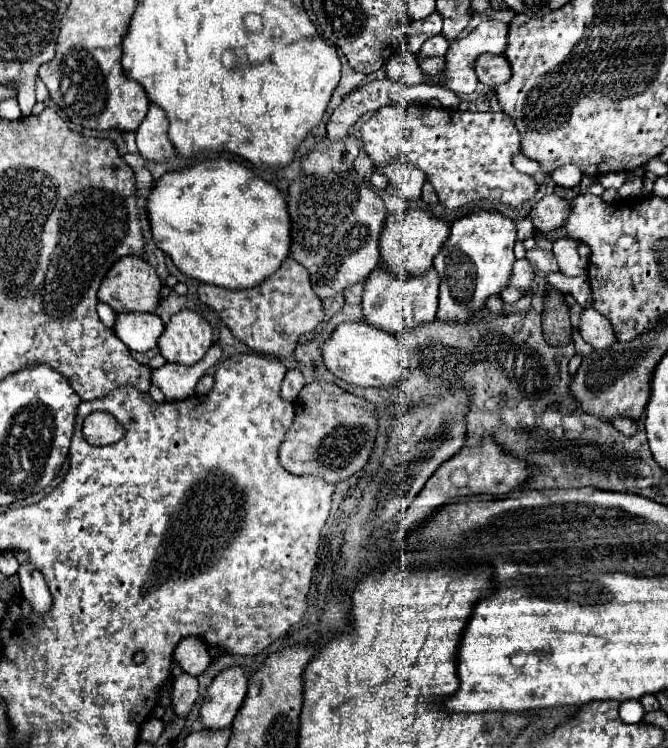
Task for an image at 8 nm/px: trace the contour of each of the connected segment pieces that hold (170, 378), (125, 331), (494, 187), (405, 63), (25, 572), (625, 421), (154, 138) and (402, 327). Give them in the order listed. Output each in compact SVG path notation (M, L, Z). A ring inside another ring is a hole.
M213 344L205 358L193 366L177 366L177 364L165 364L163 368L153 372L153 382L165 392L167 400L183 400L195 394L195 384L197 380L219 362L221 358L221 346Z
M119 312L113 324L115 336L133 352L147 352L155 348L163 322L155 314L139 314L139 312Z
M421 104L385 106L361 126L361 140L375 164L387 164L405 156L423 170L439 202L449 210L481 200L495 200L517 208L523 202L531 202L537 194L537 182L517 172L511 164L511 158L521 152L521 144L513 118L505 112L437 110Z
M404 51L387 59L387 76L397 82L429 82L419 68L418 60L414 54Z
M25 562L19 566L17 576L21 582L21 592L31 602L33 610L37 614L45 614L51 606L51 594L47 590L43 574L31 562Z
M615 416L615 418L609 418L609 422L623 434L631 436L635 432L635 422L629 420L629 418L623 418L623 416Z
M149 104L149 112L137 128L137 148L145 160L167 162L173 156L173 144L167 136L169 120L157 104Z
M379 266L365 280L363 290L363 316L375 328L387 332L407 332L427 324L437 314L437 296L439 296L439 278L435 270L429 274L421 274L421 278L393 278L393 274L385 274Z

